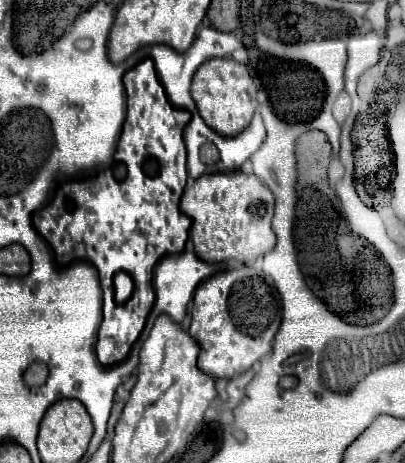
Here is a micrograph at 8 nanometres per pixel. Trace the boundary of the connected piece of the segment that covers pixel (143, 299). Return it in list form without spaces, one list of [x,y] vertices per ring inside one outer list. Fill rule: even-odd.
[[[151,58],[127,70],[123,82],[127,88],[127,120],[111,164],[101,172],[97,172],[95,176],[63,182],[57,188],[53,200],[43,210],[39,210],[33,218],[37,232],[51,244],[59,264],[85,260],[99,270],[101,290],[103,290],[103,322],[97,338],[97,356],[103,366],[113,366],[127,358],[133,342],[139,338],[145,326],[147,314],[155,300],[155,292],[151,286],[153,266],[163,256],[181,252],[191,228],[189,216],[185,216],[179,210],[179,198],[187,180],[187,166],[185,166],[187,152],[183,144],[183,128],[189,122],[191,114],[183,108],[175,108],[169,102]],[[117,272],[127,272],[135,284],[133,296],[121,306],[113,306],[113,276]]]

